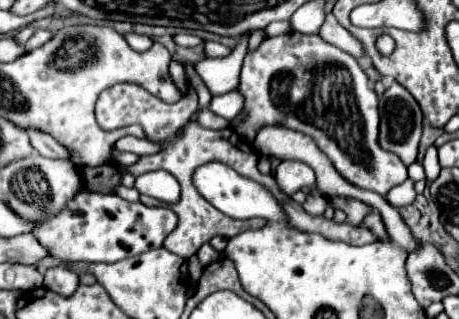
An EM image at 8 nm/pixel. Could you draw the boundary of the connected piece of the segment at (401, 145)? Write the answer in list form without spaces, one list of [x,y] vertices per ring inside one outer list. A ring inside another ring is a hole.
[[[394,82],[380,98],[380,136],[378,136],[378,144],[384,150],[396,152],[396,156],[400,156],[406,166],[410,166],[412,162],[416,162],[420,138],[422,138],[420,106],[406,88],[402,88],[400,84]]]

